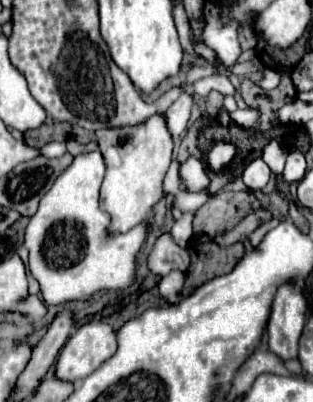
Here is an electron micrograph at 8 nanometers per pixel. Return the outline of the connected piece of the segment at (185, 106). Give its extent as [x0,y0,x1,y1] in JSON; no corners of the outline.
[166,92,192,138]

